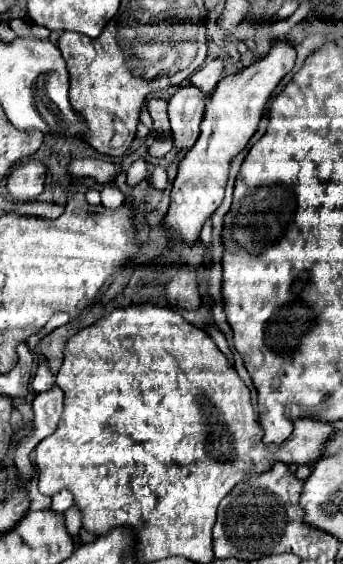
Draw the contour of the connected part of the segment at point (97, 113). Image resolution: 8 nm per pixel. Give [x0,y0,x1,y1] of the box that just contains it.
[58,17,208,155]

